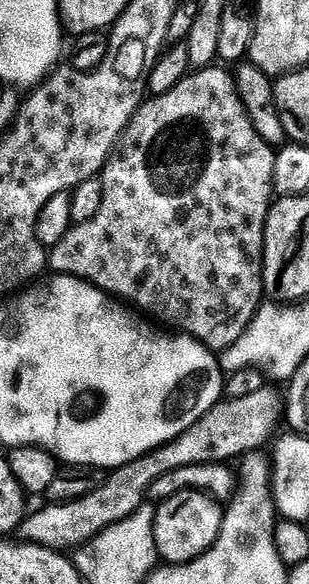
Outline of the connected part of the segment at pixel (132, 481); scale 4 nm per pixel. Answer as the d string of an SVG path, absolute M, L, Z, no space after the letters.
M265 384L260 391L251 393L245 399L217 402L213 410L206 411L193 426L186 428L186 432L174 440L162 444L149 454L115 467L105 477L104 483L84 498L73 502L44 504L41 510L33 514L31 511L20 523L19 541L57 552L75 552L97 538L103 530L126 520L145 505L150 484L154 484L158 476L166 476L166 472L178 472L178 468L186 468L188 465L228 464L232 462L231 458L239 459L264 448L260 446L266 445L268 441L271 443L277 437L276 429L280 422L282 426L286 414L286 402L281 391L279 394L271 385Z

